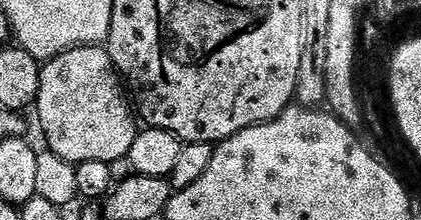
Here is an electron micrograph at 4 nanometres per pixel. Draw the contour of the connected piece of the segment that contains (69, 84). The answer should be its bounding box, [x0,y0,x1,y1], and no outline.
[36,46,139,166]

